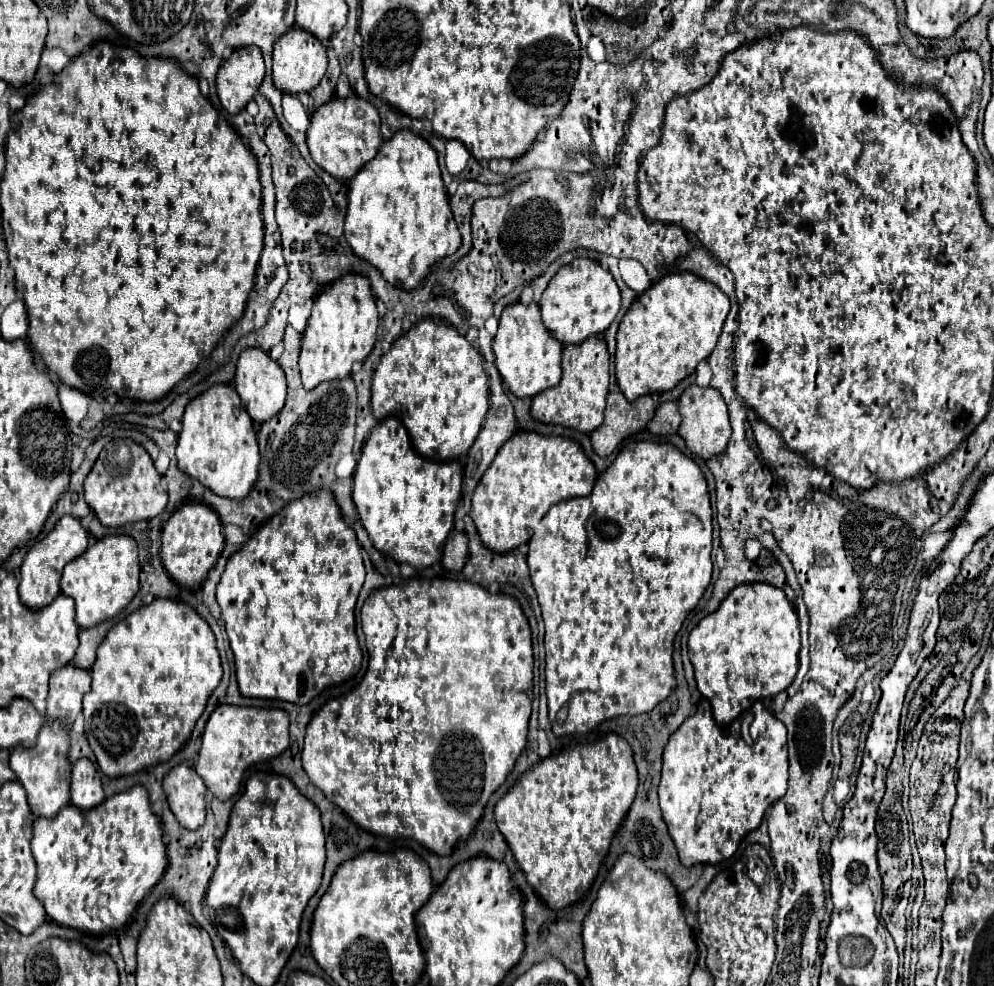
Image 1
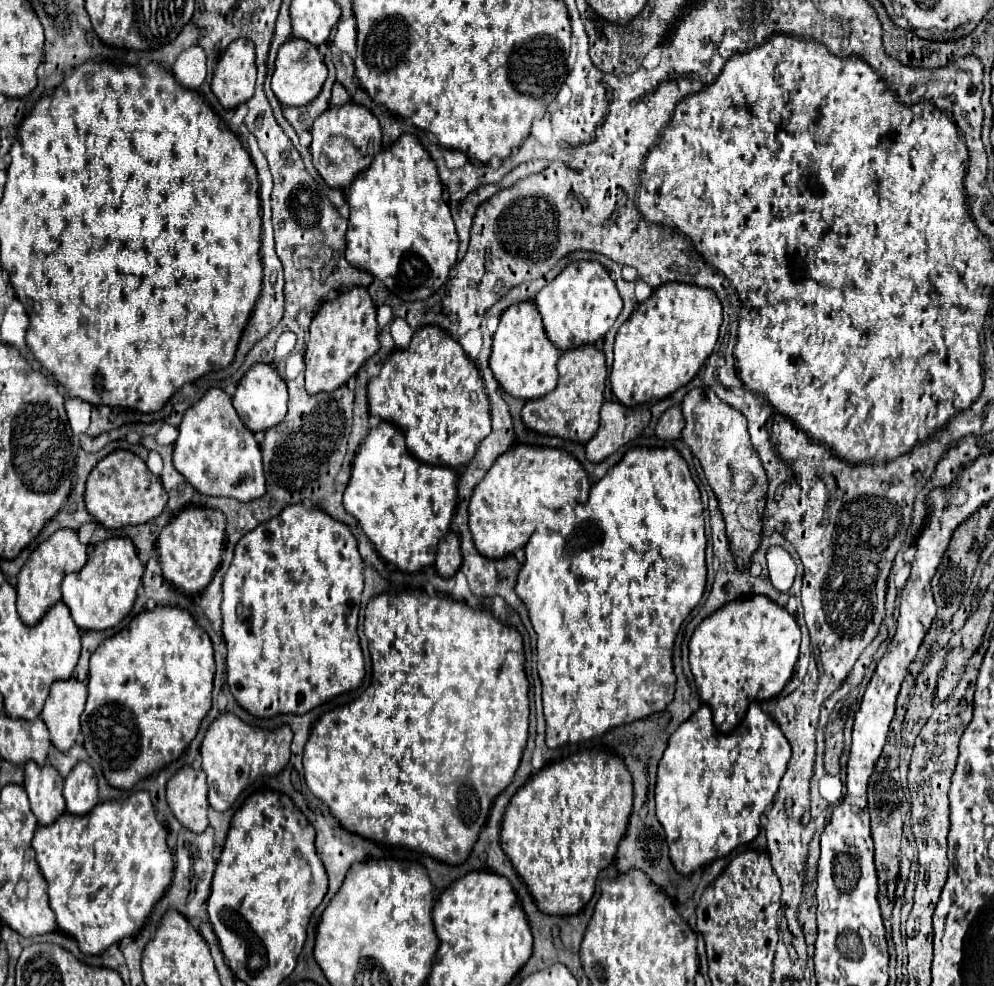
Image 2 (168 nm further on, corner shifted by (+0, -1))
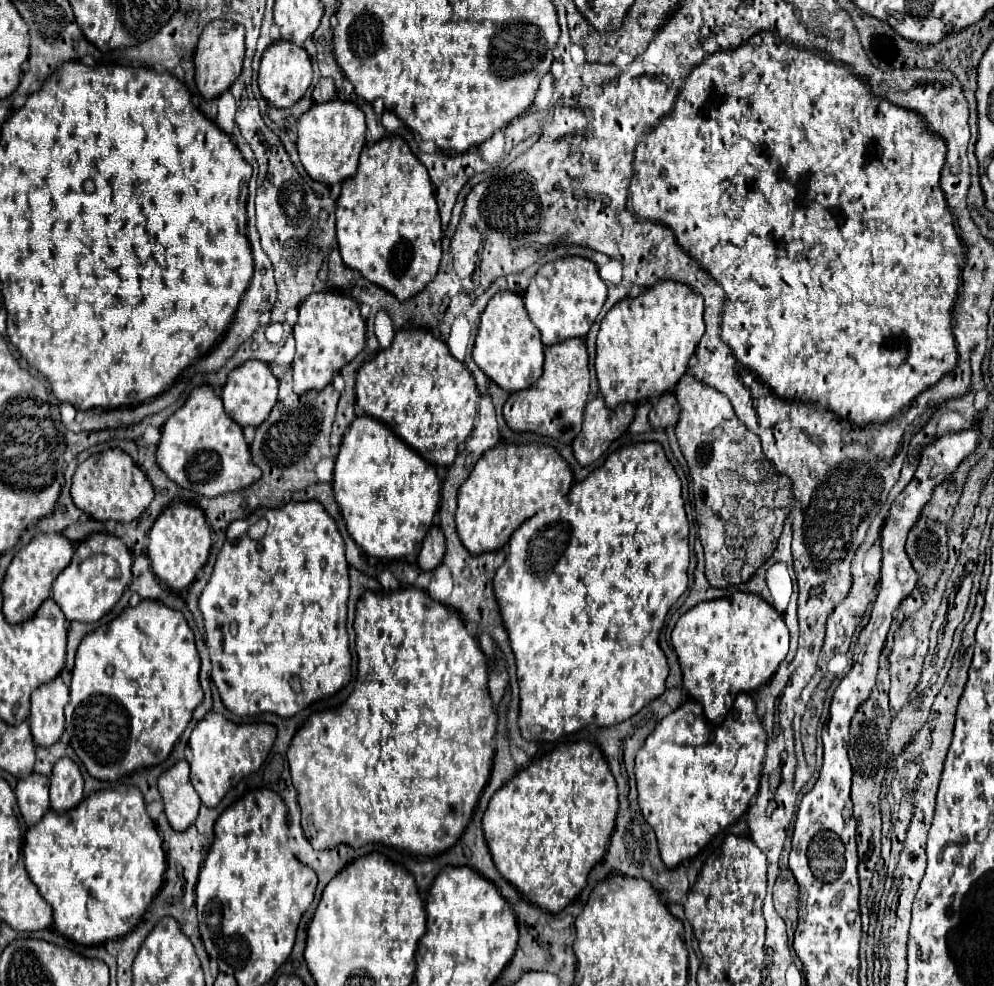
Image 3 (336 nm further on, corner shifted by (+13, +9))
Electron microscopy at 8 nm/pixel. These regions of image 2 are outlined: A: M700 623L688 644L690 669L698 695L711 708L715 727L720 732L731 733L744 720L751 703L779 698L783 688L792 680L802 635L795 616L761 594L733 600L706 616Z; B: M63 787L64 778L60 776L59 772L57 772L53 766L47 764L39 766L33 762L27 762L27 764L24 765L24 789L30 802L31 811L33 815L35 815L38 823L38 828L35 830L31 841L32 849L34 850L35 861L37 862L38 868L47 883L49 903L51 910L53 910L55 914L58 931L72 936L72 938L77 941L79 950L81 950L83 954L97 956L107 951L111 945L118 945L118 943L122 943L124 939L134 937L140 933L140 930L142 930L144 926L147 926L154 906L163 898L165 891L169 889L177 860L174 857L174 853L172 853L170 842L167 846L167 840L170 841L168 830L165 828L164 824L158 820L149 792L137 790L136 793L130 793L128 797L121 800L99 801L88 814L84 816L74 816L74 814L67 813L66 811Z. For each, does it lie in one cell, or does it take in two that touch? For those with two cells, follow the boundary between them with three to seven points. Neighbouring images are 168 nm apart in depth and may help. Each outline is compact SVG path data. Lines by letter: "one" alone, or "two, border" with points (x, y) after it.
A: one
B: two, border (66, 811), (51, 823), (38, 825)

